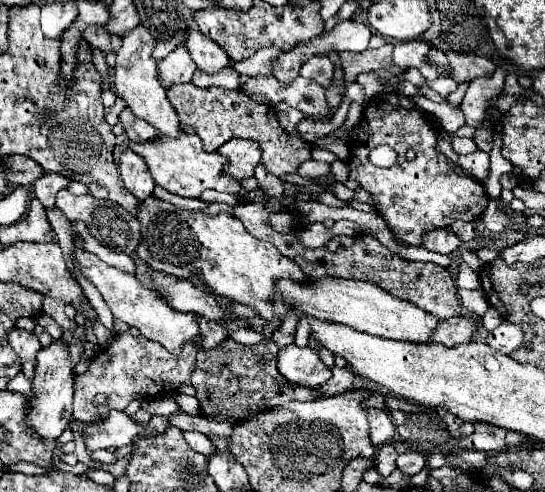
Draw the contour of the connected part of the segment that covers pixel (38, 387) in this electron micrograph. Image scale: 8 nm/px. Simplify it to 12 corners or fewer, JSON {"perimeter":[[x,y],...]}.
{"perimeter":[[67,345],[37,355],[27,425],[57,439],[71,421]]}

